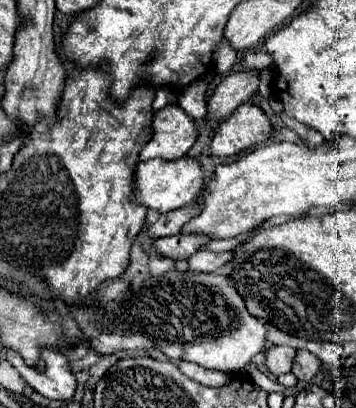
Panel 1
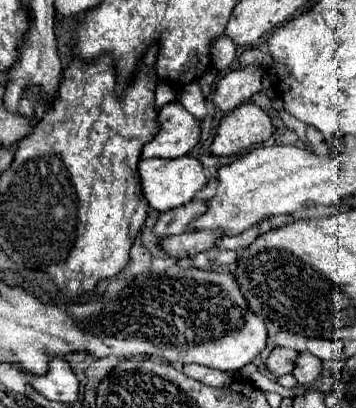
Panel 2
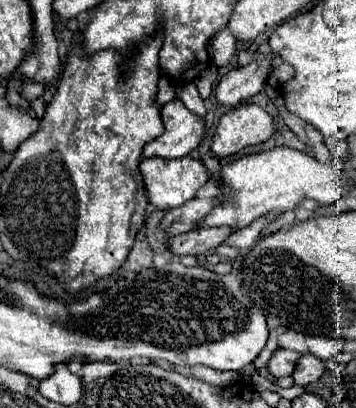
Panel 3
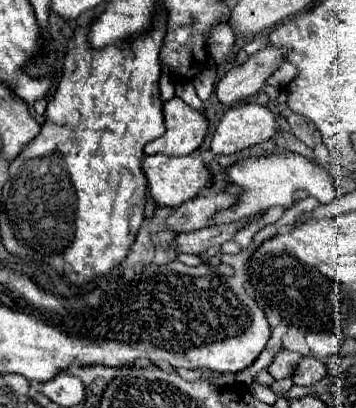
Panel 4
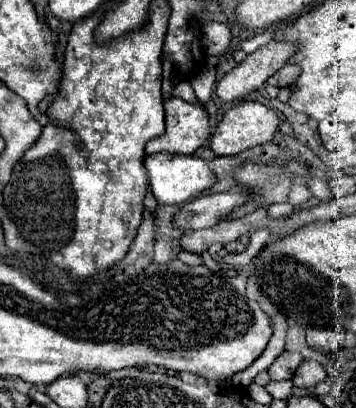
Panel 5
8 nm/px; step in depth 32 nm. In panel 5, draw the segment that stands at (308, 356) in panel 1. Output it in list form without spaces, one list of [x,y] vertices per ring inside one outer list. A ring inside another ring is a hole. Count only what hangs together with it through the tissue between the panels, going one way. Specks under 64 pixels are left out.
[[[304,360],[298,366],[298,370],[296,370],[292,380],[294,380],[294,386],[298,386],[298,388],[310,388],[310,386],[322,382],[324,378],[326,378],[326,370],[324,370],[324,366],[320,362]]]

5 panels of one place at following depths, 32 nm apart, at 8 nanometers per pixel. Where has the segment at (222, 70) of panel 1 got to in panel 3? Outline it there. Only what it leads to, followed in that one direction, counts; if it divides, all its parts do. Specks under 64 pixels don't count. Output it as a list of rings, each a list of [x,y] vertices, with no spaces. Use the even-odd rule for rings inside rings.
[[[224,28],[220,34],[214,36],[214,40],[210,40],[210,56],[218,68],[228,66],[234,52],[236,52],[236,40],[232,40],[228,28]]]

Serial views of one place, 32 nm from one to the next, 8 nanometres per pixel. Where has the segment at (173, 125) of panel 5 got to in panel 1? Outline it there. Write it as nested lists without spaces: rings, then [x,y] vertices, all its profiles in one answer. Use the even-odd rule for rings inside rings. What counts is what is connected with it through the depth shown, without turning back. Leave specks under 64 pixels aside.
[[[166,106],[154,114],[152,138],[140,152],[140,160],[176,160],[186,156],[186,152],[196,142],[198,130],[194,120],[178,106]]]

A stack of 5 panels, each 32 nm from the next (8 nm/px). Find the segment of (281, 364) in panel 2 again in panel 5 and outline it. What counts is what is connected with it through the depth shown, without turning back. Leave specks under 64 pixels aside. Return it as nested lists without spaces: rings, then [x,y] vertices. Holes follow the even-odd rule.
[[[282,352],[274,364],[268,368],[268,374],[272,380],[286,380],[286,378],[292,378],[298,364],[302,362],[302,354],[300,352]]]

